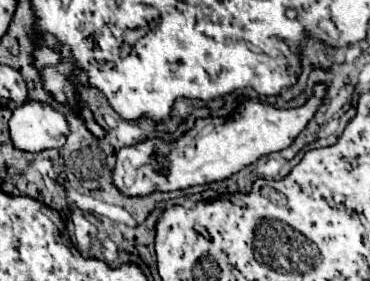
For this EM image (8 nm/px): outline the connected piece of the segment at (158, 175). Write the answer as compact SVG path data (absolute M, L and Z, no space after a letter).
M314 83L310 99L306 99L302 107L290 109L276 109L272 105L246 99L238 105L234 115L196 119L194 127L176 141L150 137L136 145L124 147L118 151L114 185L124 195L148 195L152 191L174 191L188 189L192 185L222 181L238 173L246 165L254 163L262 155L290 147L296 135L308 125L308 121L324 103L326 89L326 83Z

